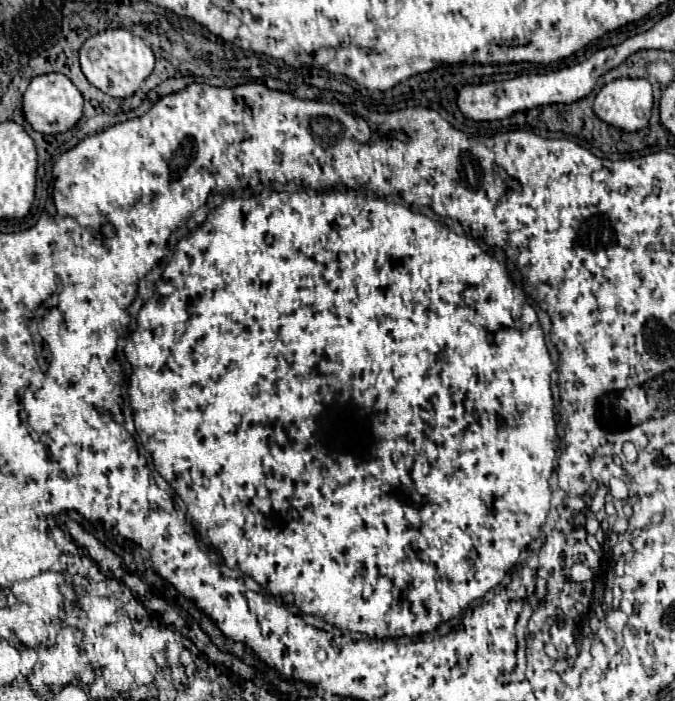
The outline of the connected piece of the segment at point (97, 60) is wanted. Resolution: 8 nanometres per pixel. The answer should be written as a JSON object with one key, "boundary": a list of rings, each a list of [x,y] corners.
{"boundary":[[[110,29],[110,31],[102,31],[102,33],[90,37],[82,45],[80,65],[82,65],[82,73],[94,87],[98,87],[100,91],[104,91],[110,97],[124,99],[124,97],[134,95],[140,89],[140,85],[144,83],[144,79],[152,73],[154,53],[144,39],[132,35],[130,31]]]}

